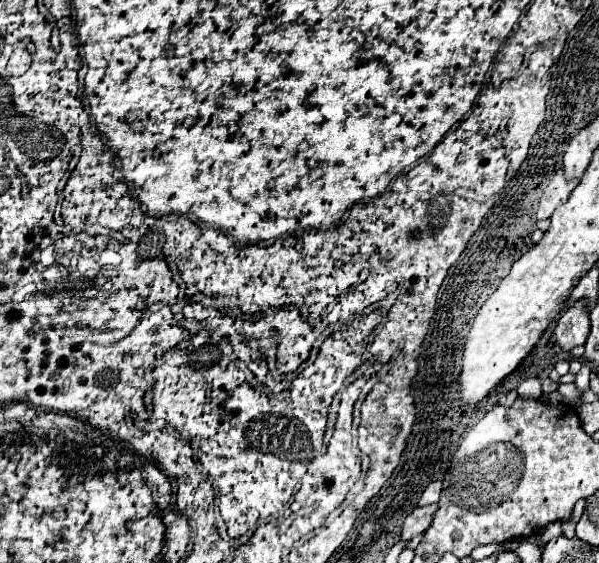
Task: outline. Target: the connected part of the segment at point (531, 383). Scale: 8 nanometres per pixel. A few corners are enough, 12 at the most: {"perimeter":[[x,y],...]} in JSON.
{"perimeter":[[529,378],[519,386],[519,398],[543,396],[541,380]]}

